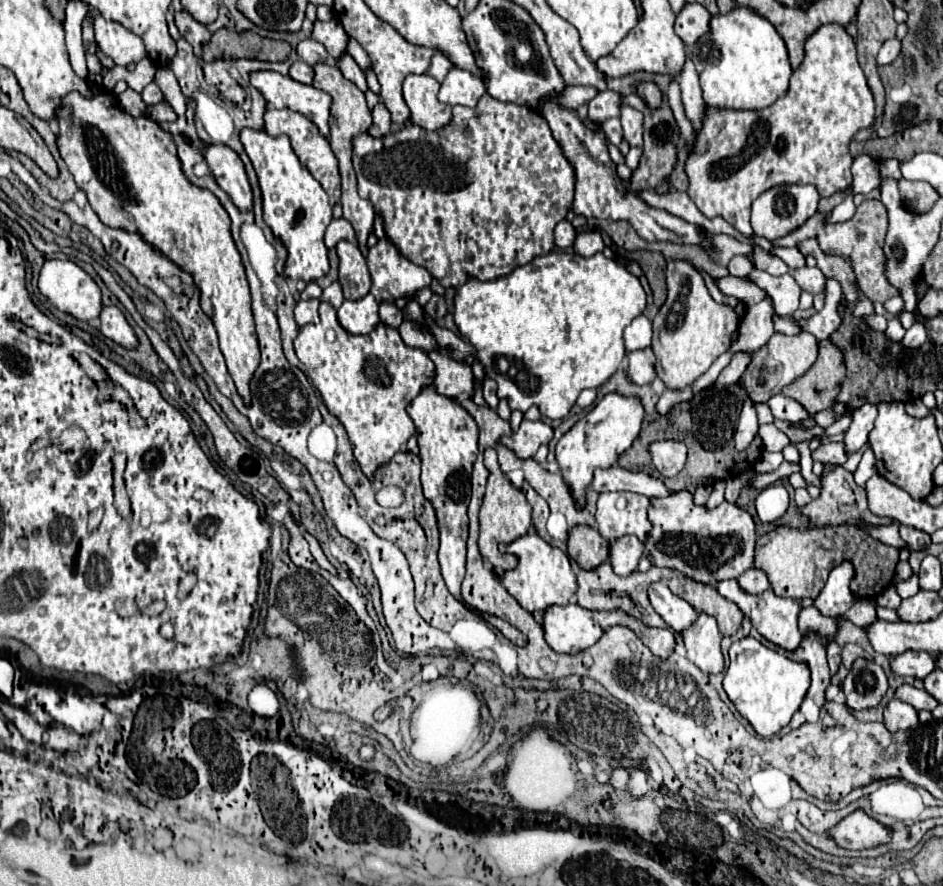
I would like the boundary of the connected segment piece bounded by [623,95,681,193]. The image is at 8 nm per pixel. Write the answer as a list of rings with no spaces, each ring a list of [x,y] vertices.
[[[627,95],[623,99],[625,99],[623,105],[631,105],[635,109],[639,109],[641,113],[645,113],[645,123],[643,123],[643,139],[645,139],[645,143],[643,143],[643,157],[641,157],[639,167],[633,171],[633,179],[629,183],[629,191],[637,193],[641,189],[655,189],[657,183],[667,179],[673,173],[673,169],[675,169],[677,147],[679,147],[679,139],[681,139],[679,125],[675,121],[669,105],[661,105],[657,109],[651,109],[651,107],[647,107],[647,103],[639,95]]]

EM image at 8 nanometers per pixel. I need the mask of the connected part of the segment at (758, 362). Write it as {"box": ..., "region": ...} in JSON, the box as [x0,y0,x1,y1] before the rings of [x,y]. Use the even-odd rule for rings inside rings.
{"box":[743,333,819,403],"region":[[[775,333],[767,341],[765,347],[761,347],[757,353],[753,353],[751,363],[743,375],[743,385],[749,393],[749,397],[753,399],[753,403],[765,403],[771,395],[781,393],[781,389],[785,385],[789,385],[791,381],[805,375],[809,371],[809,367],[817,361],[817,345],[819,345],[819,341],[811,333],[801,333],[801,335],[793,335],[793,337]]]}

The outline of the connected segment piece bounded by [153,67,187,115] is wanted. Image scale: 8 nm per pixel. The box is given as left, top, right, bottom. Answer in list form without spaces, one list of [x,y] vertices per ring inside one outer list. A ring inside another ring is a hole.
[[[159,67],[157,73],[155,73],[155,79],[153,79],[159,89],[163,91],[163,101],[171,105],[171,109],[177,113],[177,115],[183,115],[185,113],[185,105],[187,105],[187,97],[181,93],[181,87],[173,75],[173,71],[169,67]]]

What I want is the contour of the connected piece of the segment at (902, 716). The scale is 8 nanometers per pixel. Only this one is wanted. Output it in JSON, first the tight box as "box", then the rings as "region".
{"box":[883,699,919,731],"region":[[[891,699],[883,711],[883,723],[889,731],[901,731],[901,729],[915,727],[919,719],[917,719],[917,711],[911,705],[899,699]]]}

